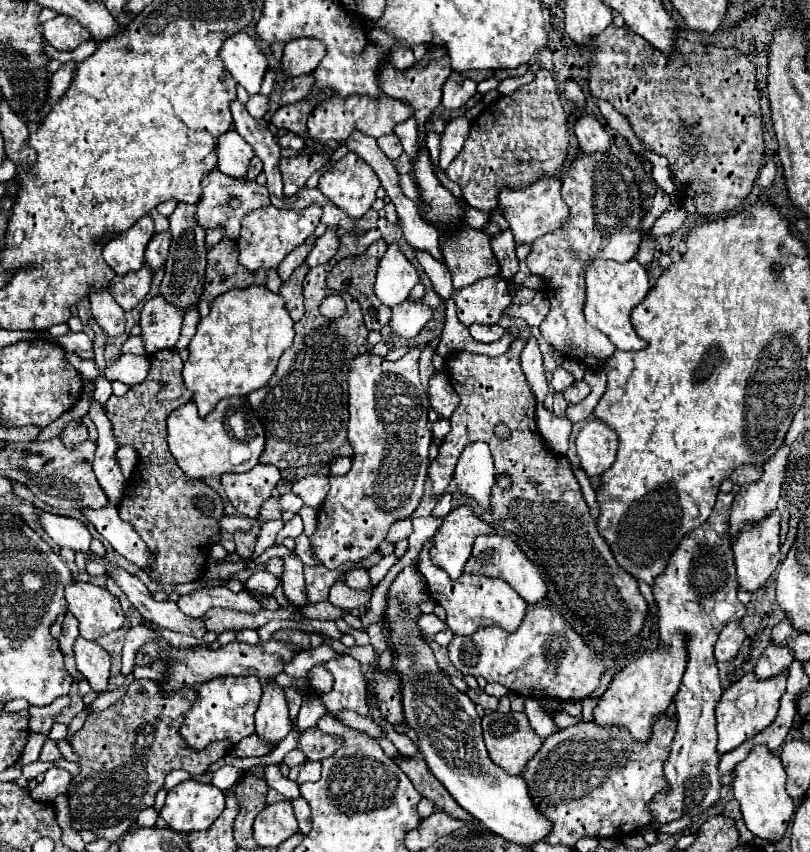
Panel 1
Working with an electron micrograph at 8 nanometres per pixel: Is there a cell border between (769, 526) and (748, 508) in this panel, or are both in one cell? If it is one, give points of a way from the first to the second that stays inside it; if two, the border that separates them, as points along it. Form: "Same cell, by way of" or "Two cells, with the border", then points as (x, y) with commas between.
Two cells, with the border (733, 541), (738, 537), (739, 531), (743, 529), (743, 525), (756, 523), (763, 519), (763, 517), (767, 517), (769, 513), (772, 513), (777, 508)

